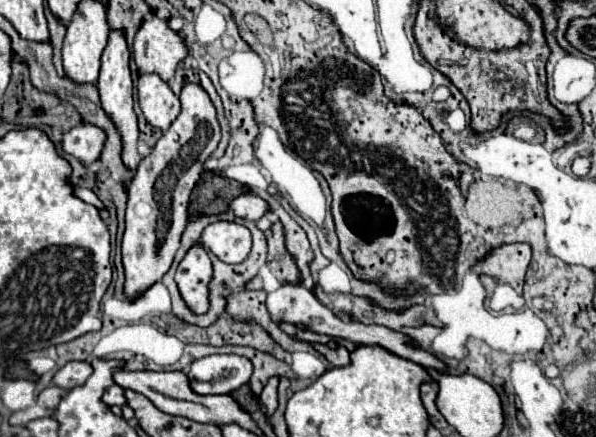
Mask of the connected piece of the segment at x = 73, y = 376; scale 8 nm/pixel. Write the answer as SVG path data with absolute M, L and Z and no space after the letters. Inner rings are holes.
M71 361L65 367L61 367L55 375L53 375L53 385L71 391L77 385L83 385L85 379L89 379L89 375L93 373L91 365L85 361Z

